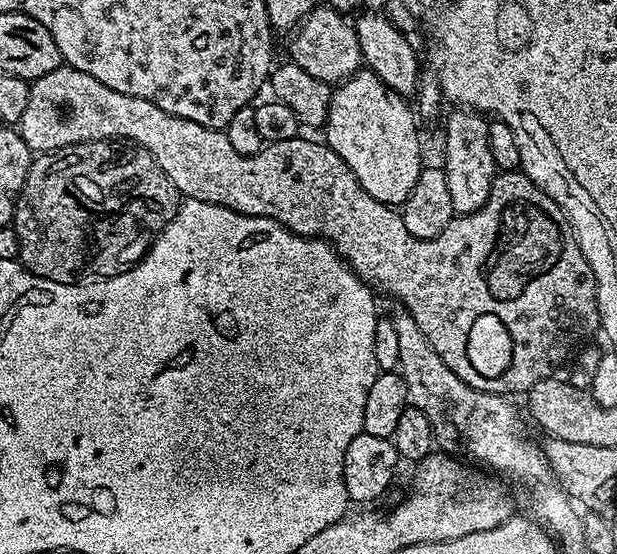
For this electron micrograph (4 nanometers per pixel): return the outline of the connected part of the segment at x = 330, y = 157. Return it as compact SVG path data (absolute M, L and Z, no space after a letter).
M66 64L30 83L25 100L25 110L21 112L21 120L17 123L17 129L32 152L63 152L68 148L78 147L75 146L78 142L80 144L104 140L133 142L136 146L145 148L151 153L153 160L157 160L161 172L165 172L165 176L169 176L169 180L184 199L192 198L193 200L201 200L205 204L217 204L221 208L229 208L233 212L241 212L245 216L272 218L280 222L282 226L286 226L288 230L293 231L294 234L300 234L302 238L322 238L324 242L331 243L336 252L343 257L343 261L350 266L364 284L376 291L384 290L389 297L399 301L398 305L402 309L411 313L413 320L421 328L421 332L425 332L425 340L429 340L433 352L437 352L437 356L441 356L441 360L445 360L448 368L458 378L465 380L465 384L469 384L469 388L477 388L481 392L504 396L519 393L522 395L531 390L533 384L552 377L558 371L555 369L566 360L567 353L571 349L574 351L580 343L587 340L582 340L582 338L587 338L594 330L600 329L599 297L595 287L595 277L590 264L587 263L581 252L579 241L575 239L573 228L567 217L563 215L563 209L541 188L537 188L537 184L533 184L533 180L529 180L529 176L524 174L522 169L496 173L489 192L489 200L485 200L485 204L481 208L477 208L477 212L458 215L449 224L449 228L445 228L445 232L441 232L436 238L414 238L409 232L409 228L405 228L402 213L396 207L386 206L385 203L369 196L369 192L365 192L365 188L361 188L357 176L353 176L349 164L345 164L345 160L341 160L341 156L337 156L337 152L333 152L333 148L328 146L326 141L310 142L306 136L300 136L280 142L268 142L263 149L255 154L242 154L237 152L237 148L233 148L233 144L229 144L224 131L205 128L193 120L173 116L169 112L157 108L157 104L149 104L149 100L141 100L137 96L129 96L125 92L113 92L113 88L101 84L101 80L93 80L93 76L75 70Z

